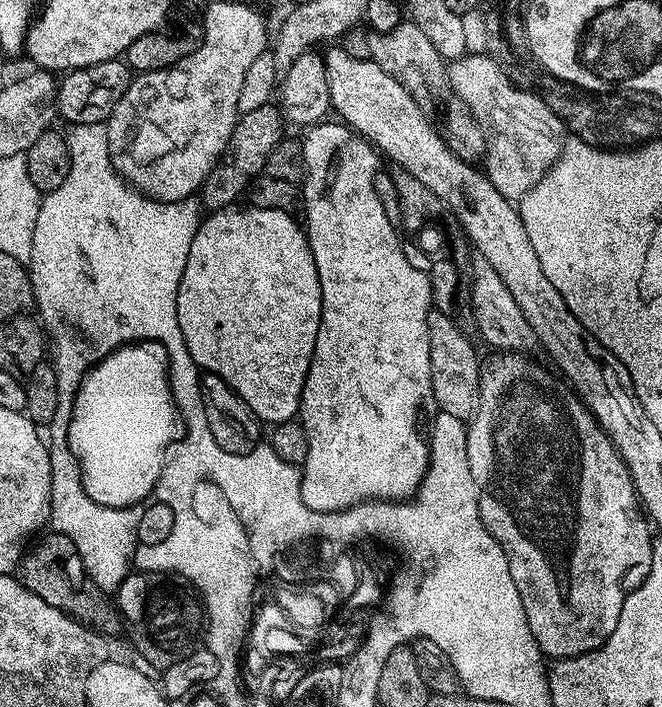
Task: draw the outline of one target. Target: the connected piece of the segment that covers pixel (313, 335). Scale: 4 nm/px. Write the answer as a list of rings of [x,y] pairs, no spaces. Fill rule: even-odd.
[[[240,207],[217,208],[209,211],[201,219],[200,229],[194,234],[194,242],[190,242],[186,270],[182,270],[182,282],[178,286],[178,298],[176,299],[178,326],[182,330],[186,350],[190,350],[190,358],[194,358],[196,367],[204,372],[213,372],[215,376],[223,378],[244,399],[246,406],[256,415],[257,420],[265,425],[275,426],[287,420],[297,419],[306,374],[310,370],[310,362],[314,358],[314,342],[318,338],[318,326],[322,314],[322,286],[318,282],[318,270],[314,266],[314,254],[308,245],[305,229],[301,225],[300,228],[296,225],[297,217],[295,215],[282,210]]]

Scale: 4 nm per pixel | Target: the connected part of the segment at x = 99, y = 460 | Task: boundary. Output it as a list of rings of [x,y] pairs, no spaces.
[[[125,342],[122,347],[114,349],[110,355],[92,365],[76,391],[68,427],[68,448],[82,469],[81,478],[86,494],[104,507],[122,508],[145,501],[163,472],[170,449],[182,432],[182,417],[172,396],[166,350],[157,347],[156,352],[148,352],[148,348],[149,345],[144,342]]]

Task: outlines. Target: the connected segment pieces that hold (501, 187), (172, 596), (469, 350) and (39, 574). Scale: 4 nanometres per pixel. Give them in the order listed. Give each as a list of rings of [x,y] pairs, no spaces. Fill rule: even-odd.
[[[466,54],[461,60],[453,60],[448,64],[448,77],[458,98],[472,111],[472,117],[480,123],[484,131],[486,151],[482,157],[482,168],[488,180],[496,187],[498,194],[507,200],[519,202],[531,188],[554,166],[554,162],[562,154],[566,129],[564,123],[557,118],[532,92],[523,92],[515,84],[508,81],[508,74],[496,65],[496,61],[488,54]]]
[[[132,570],[114,592],[114,604],[126,625],[126,632],[128,628],[132,635],[133,649],[150,662],[152,670],[163,670],[181,662],[201,647],[206,632],[206,609],[196,589],[179,574]]]
[[[433,310],[428,313],[430,330],[430,382],[439,411],[452,416],[453,421],[464,422],[476,411],[480,393],[481,357],[476,357],[476,348],[468,336],[455,324],[451,315]]]
[[[52,530],[48,534],[49,536],[41,535],[31,545],[27,555],[21,559],[18,565],[19,579],[25,588],[38,594],[42,602],[65,612],[73,620],[79,621],[97,633],[111,638],[119,628],[120,631],[122,628],[122,620],[117,609],[110,603],[106,593],[88,576],[83,560],[76,552],[74,542],[58,531]]]

